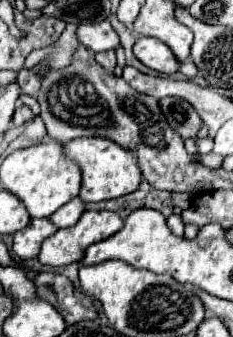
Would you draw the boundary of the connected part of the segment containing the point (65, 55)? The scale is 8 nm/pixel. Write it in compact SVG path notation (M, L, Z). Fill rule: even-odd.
M67 25L65 27L65 31L63 31L63 37L57 41L57 45L51 45L49 49L37 49L35 53L31 53L29 57L27 57L27 61L25 61L25 69L31 69L31 67L35 67L43 57L49 57L49 61L51 61L51 65L53 67L65 67L65 65L69 65L71 61L73 61L73 55L75 55L75 51L81 47L81 43L79 43L79 39L77 39L77 25Z

